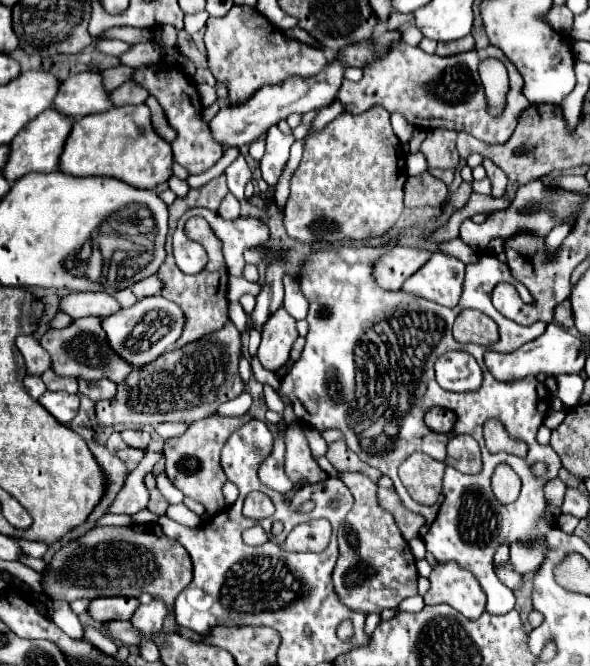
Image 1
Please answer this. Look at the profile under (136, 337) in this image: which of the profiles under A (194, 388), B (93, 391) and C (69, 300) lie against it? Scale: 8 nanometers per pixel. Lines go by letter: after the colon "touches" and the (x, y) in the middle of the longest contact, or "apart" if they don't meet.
A: touches (152, 360)
B: apart
C: touches (111, 314)

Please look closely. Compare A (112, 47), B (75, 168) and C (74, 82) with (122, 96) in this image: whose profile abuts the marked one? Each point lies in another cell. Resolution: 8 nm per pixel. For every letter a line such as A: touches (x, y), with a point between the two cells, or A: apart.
A: apart
B: touches (128, 105)
C: touches (109, 99)

